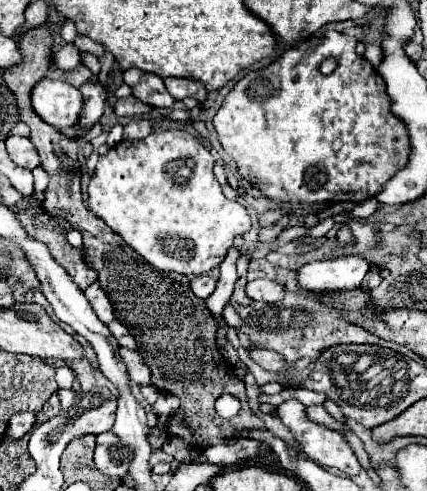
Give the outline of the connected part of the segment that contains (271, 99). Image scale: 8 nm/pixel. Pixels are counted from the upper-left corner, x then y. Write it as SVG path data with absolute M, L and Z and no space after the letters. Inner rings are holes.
M326 31L324 37L322 37L322 41L316 47L312 47L312 51L306 53L296 63L288 63L286 55L282 55L282 59L270 63L268 67L258 69L258 71L250 71L248 75L244 75L232 87L232 91L226 95L220 111L214 117L216 133L220 137L220 143L222 143L224 151L238 165L240 175L246 181L254 183L266 197L276 199L276 201L288 201L288 203L326 203L326 201L354 201L354 203L360 203L360 201L366 201L368 197L374 197L382 189L382 185L386 181L390 181L392 175L396 175L408 163L408 155L410 155L408 131L402 125L402 121L398 121L390 113L390 99L388 99L388 93L386 93L386 85L380 79L380 75L376 73L376 69L372 69L372 65L364 57L356 55L356 51L354 51L356 43L358 43L358 39L352 37L352 35L344 35L344 33L336 33L336 31ZM324 59L338 59L338 67L330 75L322 75L318 71L318 65Z

